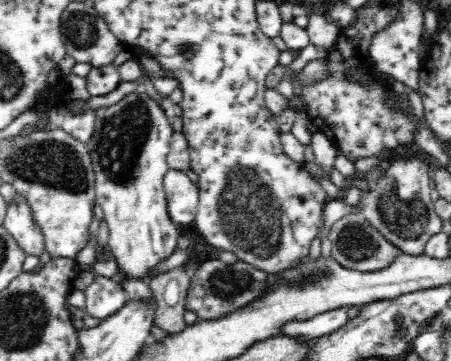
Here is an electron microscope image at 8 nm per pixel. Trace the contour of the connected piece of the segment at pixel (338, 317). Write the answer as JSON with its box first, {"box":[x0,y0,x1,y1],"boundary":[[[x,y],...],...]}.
{"box":[283,307,349,340],"boundary":[[[349,307],[336,308],[317,314],[307,322],[289,322],[283,326],[284,336],[289,338],[307,337],[317,340],[321,336],[339,330],[349,320]]]}

